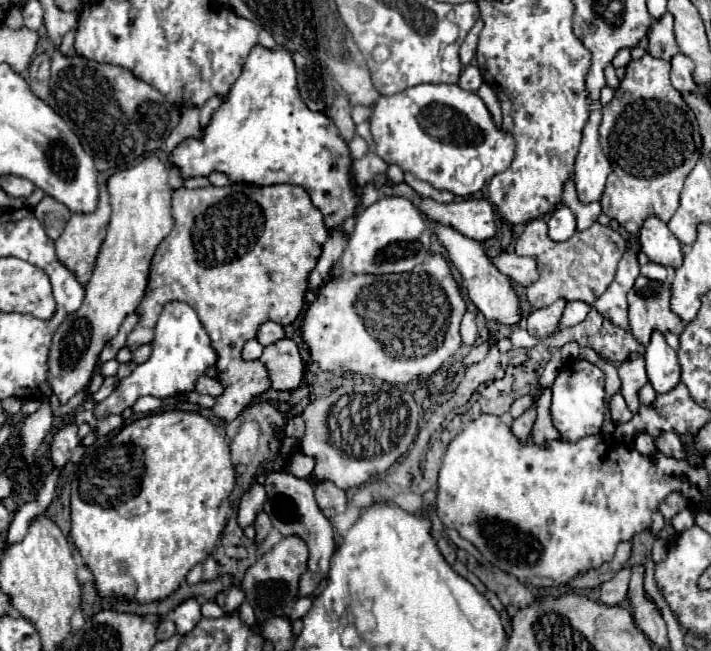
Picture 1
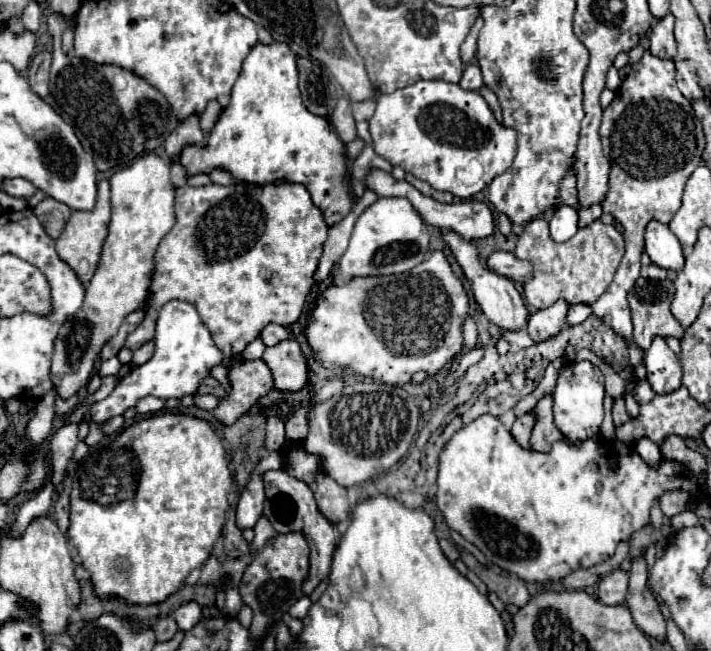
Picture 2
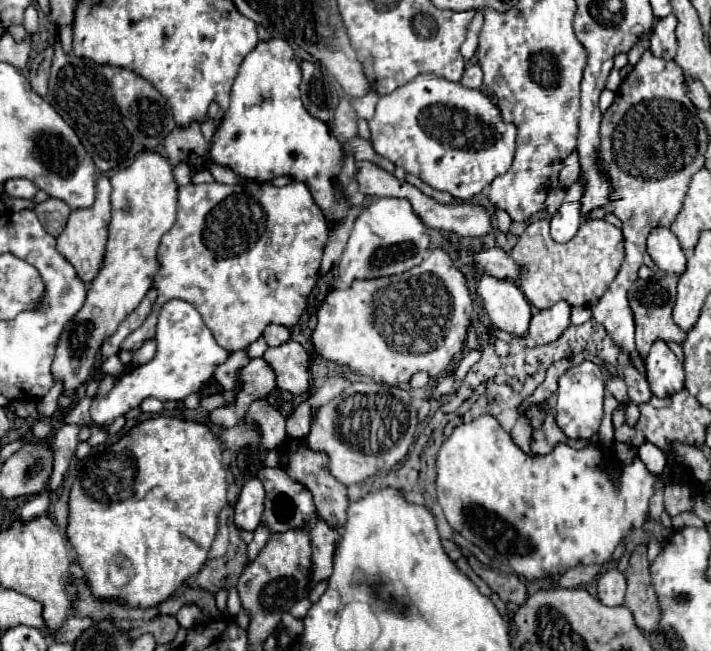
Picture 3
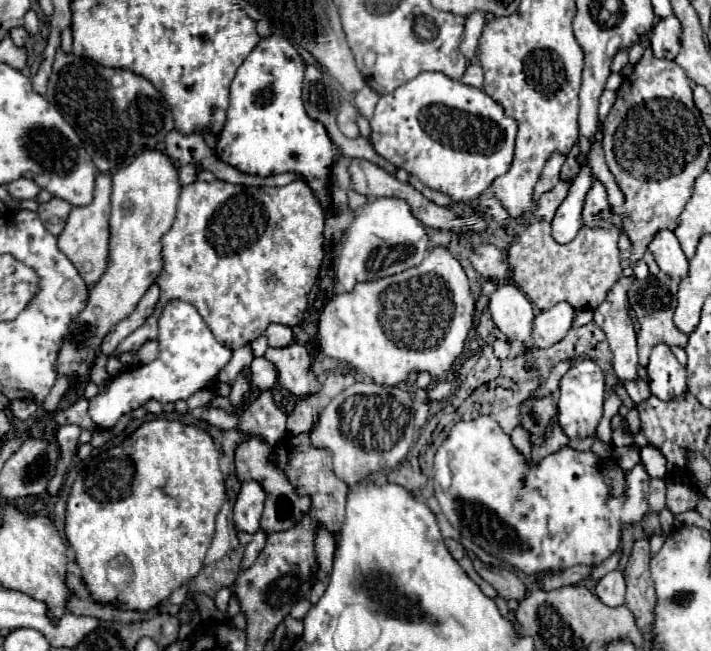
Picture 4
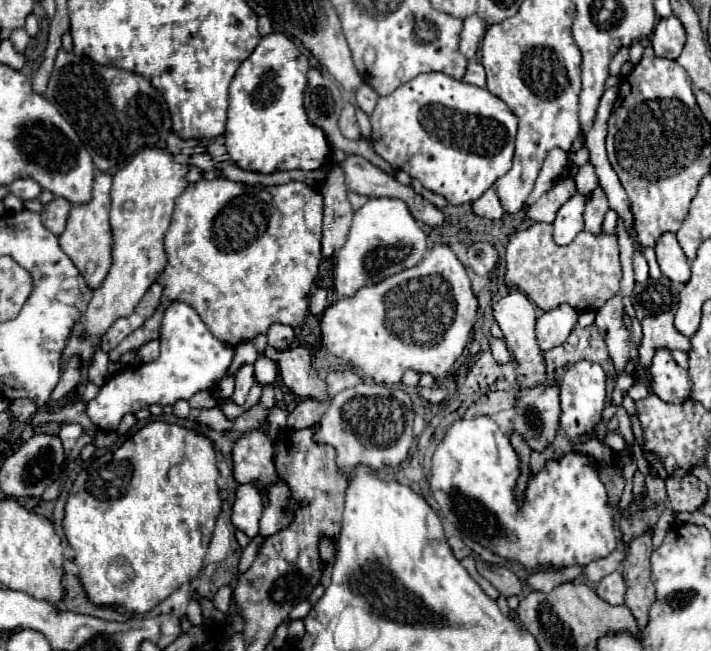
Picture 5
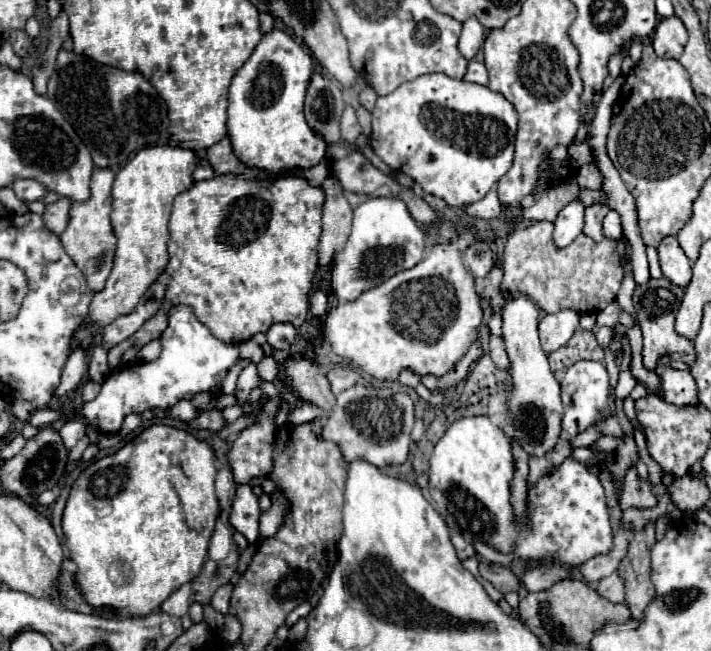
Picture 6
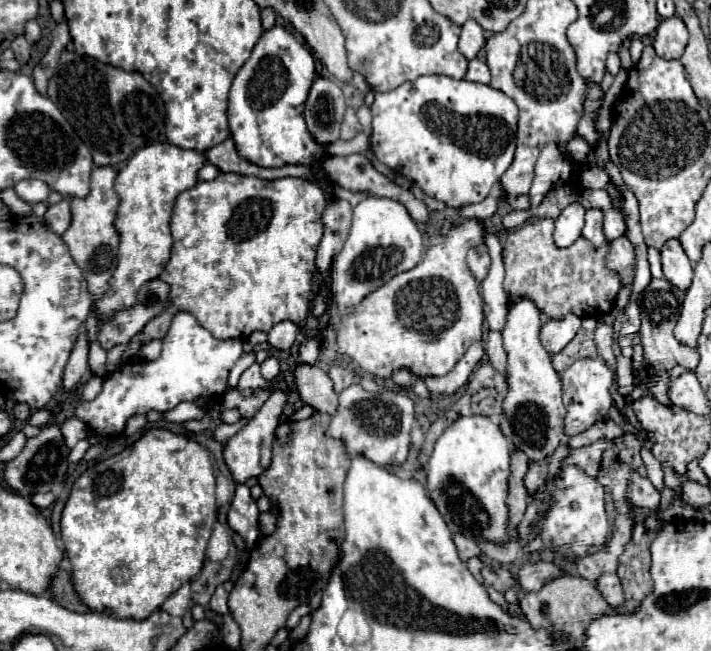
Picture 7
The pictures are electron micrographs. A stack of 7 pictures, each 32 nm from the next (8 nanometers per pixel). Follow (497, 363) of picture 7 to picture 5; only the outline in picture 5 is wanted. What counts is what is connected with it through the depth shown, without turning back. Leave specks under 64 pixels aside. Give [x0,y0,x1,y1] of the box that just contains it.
[490,338,510,364]

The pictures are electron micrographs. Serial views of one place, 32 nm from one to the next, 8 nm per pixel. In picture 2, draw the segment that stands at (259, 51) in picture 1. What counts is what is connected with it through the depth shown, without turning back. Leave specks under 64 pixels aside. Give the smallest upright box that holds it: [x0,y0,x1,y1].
[178,42,352,226]

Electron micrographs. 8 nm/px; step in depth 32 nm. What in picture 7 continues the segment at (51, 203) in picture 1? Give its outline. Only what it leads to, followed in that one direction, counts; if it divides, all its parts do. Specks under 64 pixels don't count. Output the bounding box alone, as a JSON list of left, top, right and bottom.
[44,198,70,234]

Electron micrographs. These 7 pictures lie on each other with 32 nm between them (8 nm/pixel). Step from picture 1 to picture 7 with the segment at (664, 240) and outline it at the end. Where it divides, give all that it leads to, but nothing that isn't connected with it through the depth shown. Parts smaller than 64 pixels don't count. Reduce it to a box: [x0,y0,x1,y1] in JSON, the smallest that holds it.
[660,238,692,290]

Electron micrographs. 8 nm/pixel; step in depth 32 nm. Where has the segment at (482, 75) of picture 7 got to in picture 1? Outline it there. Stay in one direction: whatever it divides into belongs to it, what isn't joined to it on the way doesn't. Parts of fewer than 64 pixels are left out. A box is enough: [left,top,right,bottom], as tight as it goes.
[458,64,484,92]

